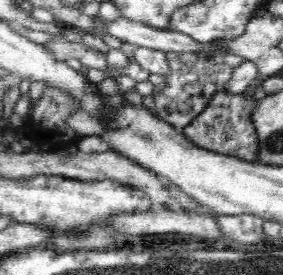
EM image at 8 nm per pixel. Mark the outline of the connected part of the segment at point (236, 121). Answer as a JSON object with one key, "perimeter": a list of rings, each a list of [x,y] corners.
{"perimeter":[[[225,90],[217,91],[211,95],[205,110],[181,129],[181,134],[185,135],[189,142],[207,151],[257,164],[257,134],[250,118],[257,104],[259,101],[255,96],[245,96],[243,93],[231,94]]]}

